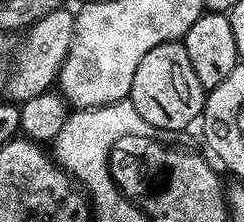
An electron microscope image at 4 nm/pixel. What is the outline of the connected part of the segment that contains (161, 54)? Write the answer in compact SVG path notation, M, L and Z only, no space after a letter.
M160 46L145 53L131 70L127 82L125 98L128 109L138 124L154 125L156 129L184 129L197 116L197 107L203 104L201 96L195 90L195 78L187 66L184 47Z

